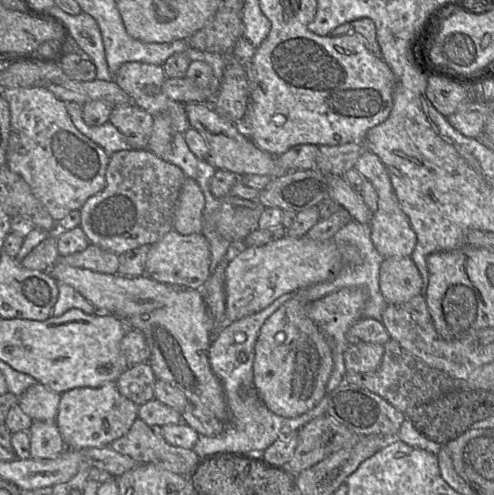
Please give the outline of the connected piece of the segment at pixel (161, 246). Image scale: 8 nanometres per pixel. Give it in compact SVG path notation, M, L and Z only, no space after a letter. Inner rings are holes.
M172 229L161 240L150 245L145 275L174 287L200 289L210 277L210 261L209 242L202 233L181 235Z

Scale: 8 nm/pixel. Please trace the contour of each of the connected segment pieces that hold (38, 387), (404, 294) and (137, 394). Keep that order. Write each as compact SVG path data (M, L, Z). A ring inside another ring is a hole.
M38 382L29 386L18 398L22 411L33 420L55 421L60 394Z
M388 257L380 268L379 286L389 305L399 305L420 294L422 278L411 257Z
M148 362L129 366L116 381L119 392L137 405L154 398L154 371Z

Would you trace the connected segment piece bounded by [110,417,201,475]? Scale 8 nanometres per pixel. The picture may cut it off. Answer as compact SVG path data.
M139 417L128 432L114 440L110 447L131 457L138 464L152 463L181 475L189 475L201 460L193 448L170 445L164 439L160 426L148 425Z

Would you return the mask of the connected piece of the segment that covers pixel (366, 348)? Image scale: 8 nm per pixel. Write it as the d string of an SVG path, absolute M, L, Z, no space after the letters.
M358 342L348 346L344 353L347 372L369 373L376 371L385 353L384 345Z

